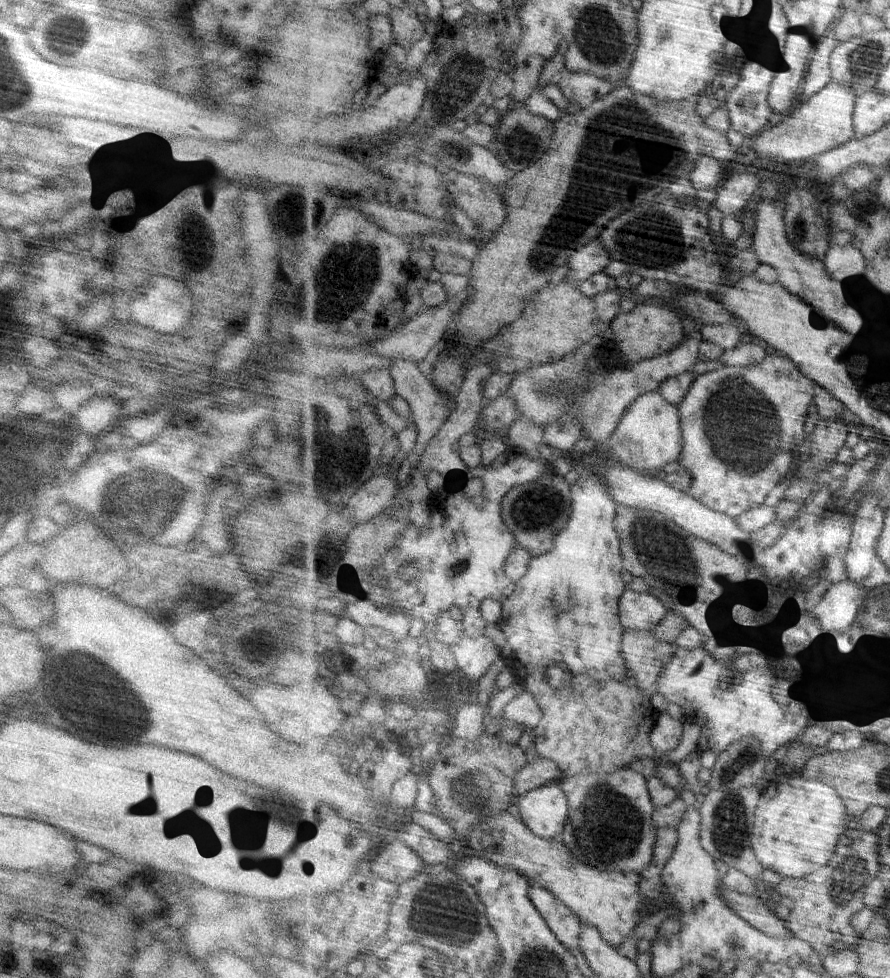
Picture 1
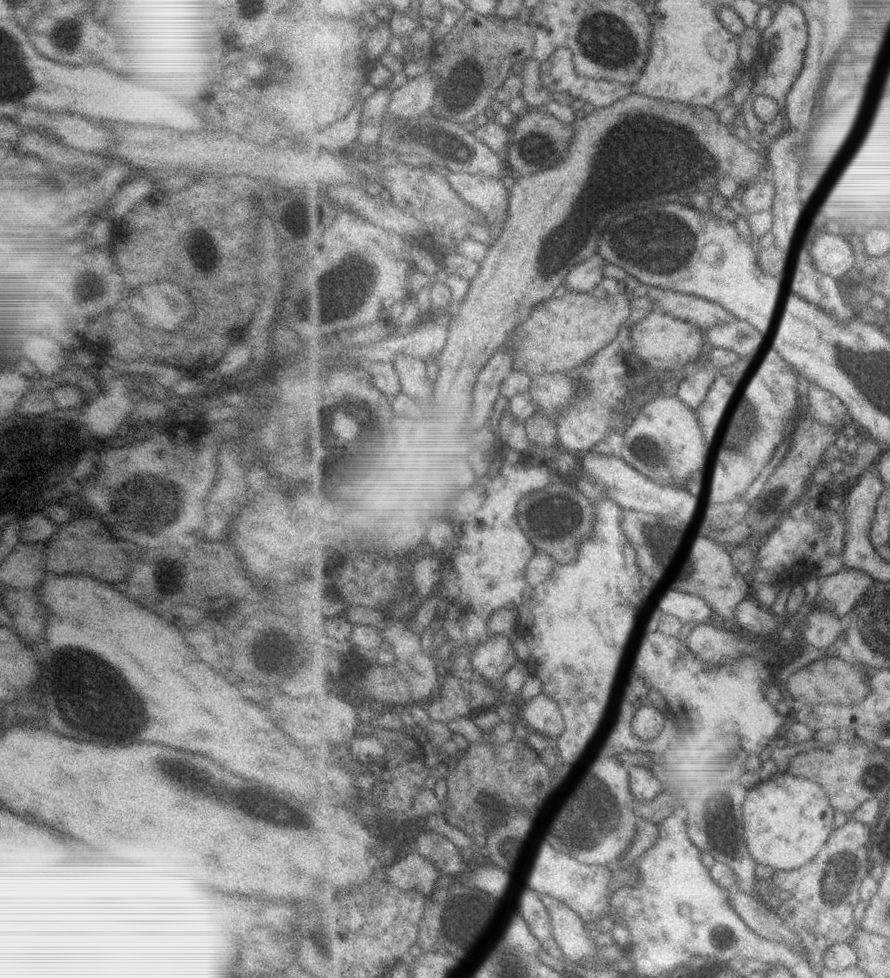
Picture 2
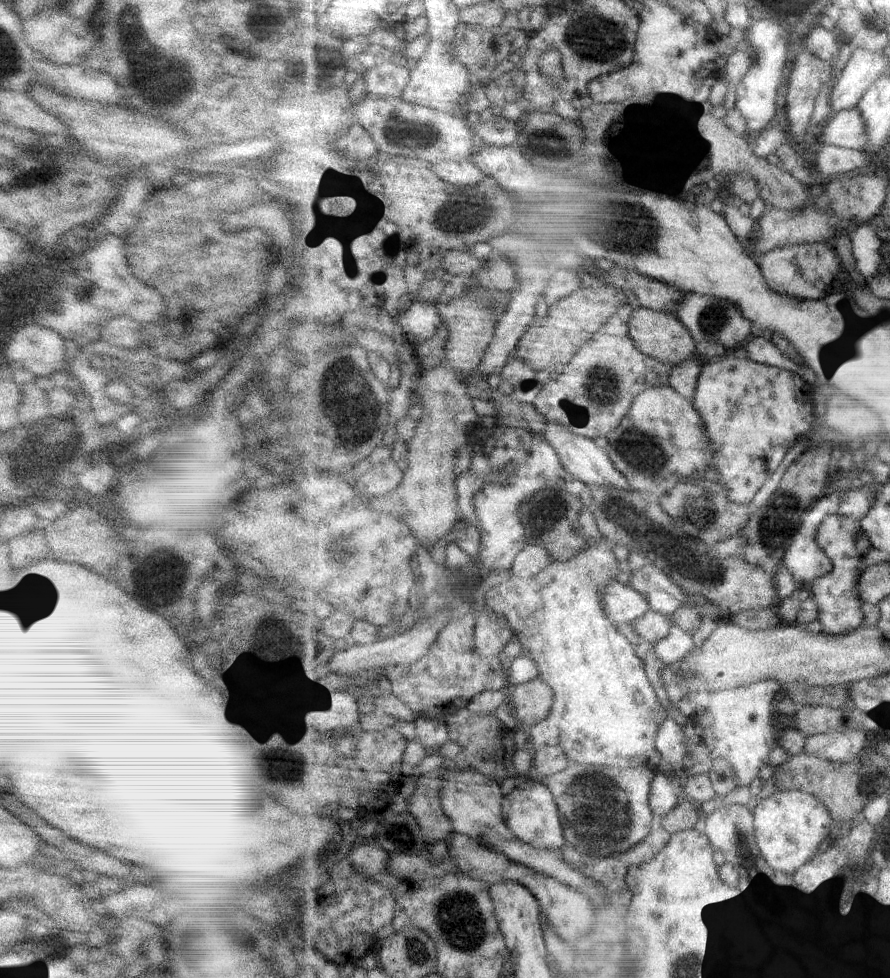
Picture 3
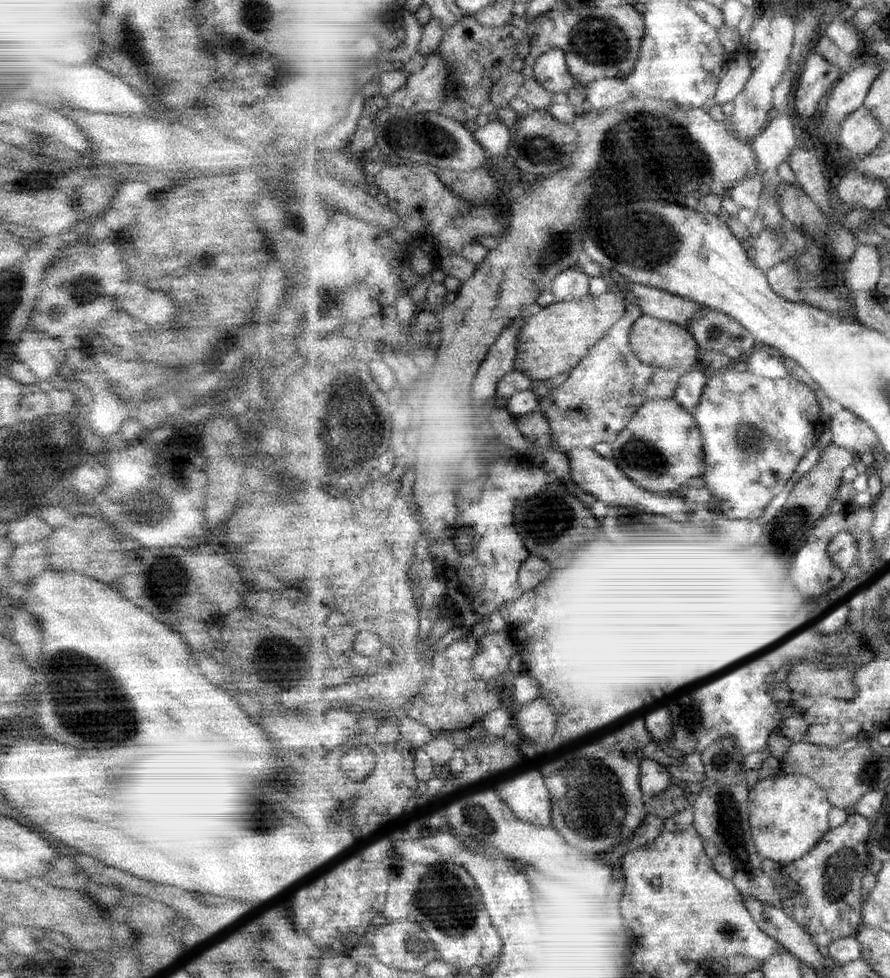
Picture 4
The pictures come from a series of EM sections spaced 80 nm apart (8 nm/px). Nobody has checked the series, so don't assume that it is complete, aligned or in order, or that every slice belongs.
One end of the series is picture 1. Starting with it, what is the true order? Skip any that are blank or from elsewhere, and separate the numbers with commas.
1, 2, 4, 3

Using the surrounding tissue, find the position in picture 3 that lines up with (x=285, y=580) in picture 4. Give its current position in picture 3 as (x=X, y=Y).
(x=279, y=570)

